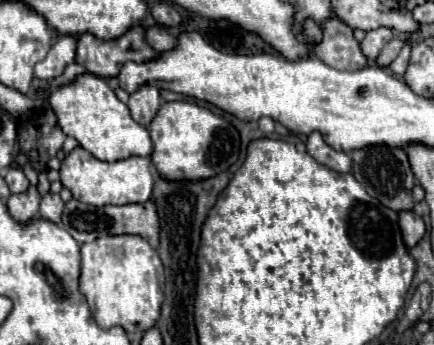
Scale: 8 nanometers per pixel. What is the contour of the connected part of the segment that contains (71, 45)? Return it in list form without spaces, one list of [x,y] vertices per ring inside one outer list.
[[[60,36],[56,44],[50,48],[48,56],[36,64],[34,76],[40,80],[54,80],[64,72],[64,68],[70,62],[74,62],[74,58],[76,58],[76,38]]]

